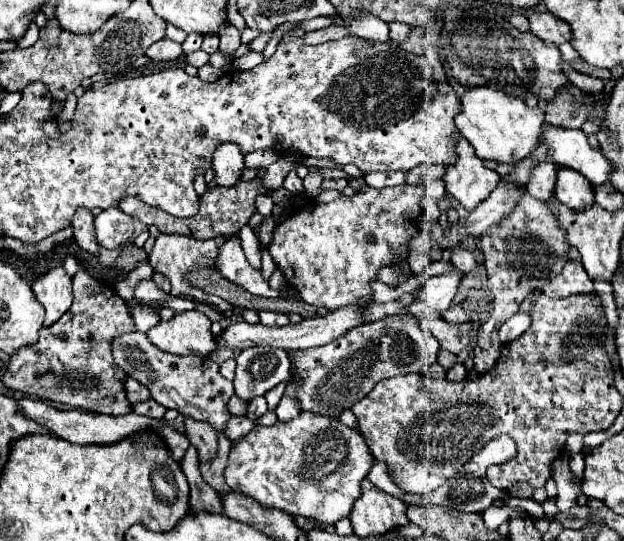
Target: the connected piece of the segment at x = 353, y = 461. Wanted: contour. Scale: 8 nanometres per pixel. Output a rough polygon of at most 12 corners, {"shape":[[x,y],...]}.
{"shape":[[302,411],[256,425],[224,479],[324,525],[352,511],[372,453]]}

